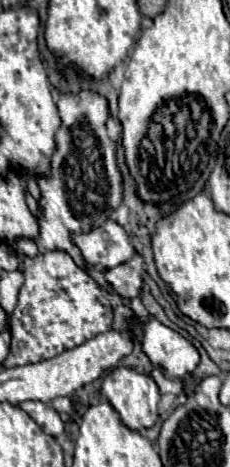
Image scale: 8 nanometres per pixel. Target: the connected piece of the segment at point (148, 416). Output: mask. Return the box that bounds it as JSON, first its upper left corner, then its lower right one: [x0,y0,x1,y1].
[101,368,160,430]

